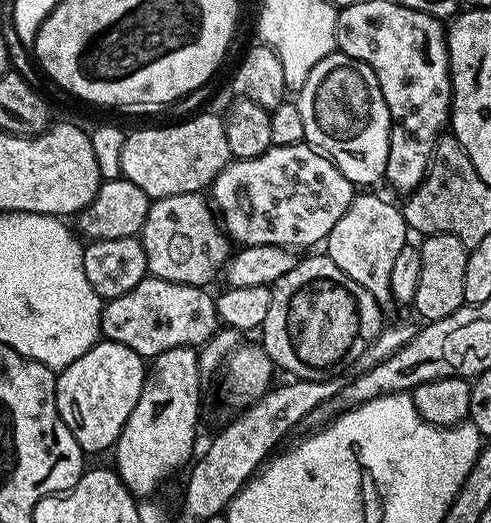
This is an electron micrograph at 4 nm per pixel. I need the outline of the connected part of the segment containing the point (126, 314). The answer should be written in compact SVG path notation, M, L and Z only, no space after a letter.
M148 274L133 290L104 303L102 335L121 346L129 346L129 350L144 358L154 358L174 348L202 346L221 328L215 296L207 290L203 286L194 288Z

